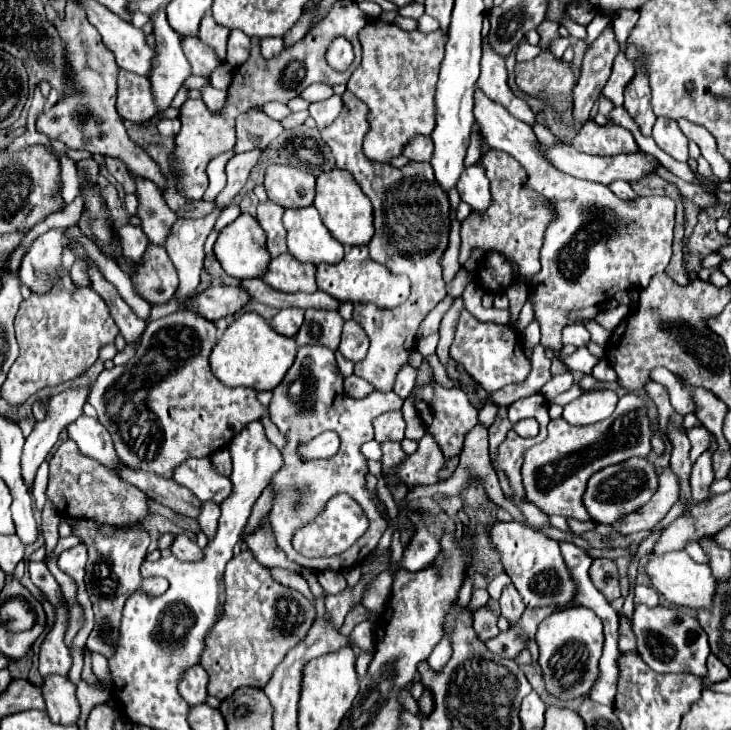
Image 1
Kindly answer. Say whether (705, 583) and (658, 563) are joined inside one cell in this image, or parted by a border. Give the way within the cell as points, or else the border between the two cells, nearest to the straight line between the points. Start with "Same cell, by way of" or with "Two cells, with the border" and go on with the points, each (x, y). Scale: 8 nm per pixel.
Same cell, by way of (682, 576)

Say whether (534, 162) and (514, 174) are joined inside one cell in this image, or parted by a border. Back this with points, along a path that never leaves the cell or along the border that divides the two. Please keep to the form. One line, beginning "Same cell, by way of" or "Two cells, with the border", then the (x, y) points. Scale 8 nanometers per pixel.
Two cells, with the border (488, 149), (502, 150), (515, 158), (527, 171), (528, 185), (537, 194), (540, 194), (540, 197), (546, 198), (553, 205), (554, 214)

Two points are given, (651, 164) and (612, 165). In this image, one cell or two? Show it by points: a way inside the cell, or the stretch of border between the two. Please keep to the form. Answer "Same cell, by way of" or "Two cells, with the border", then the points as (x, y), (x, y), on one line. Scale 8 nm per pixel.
Same cell, by way of (631, 170)

